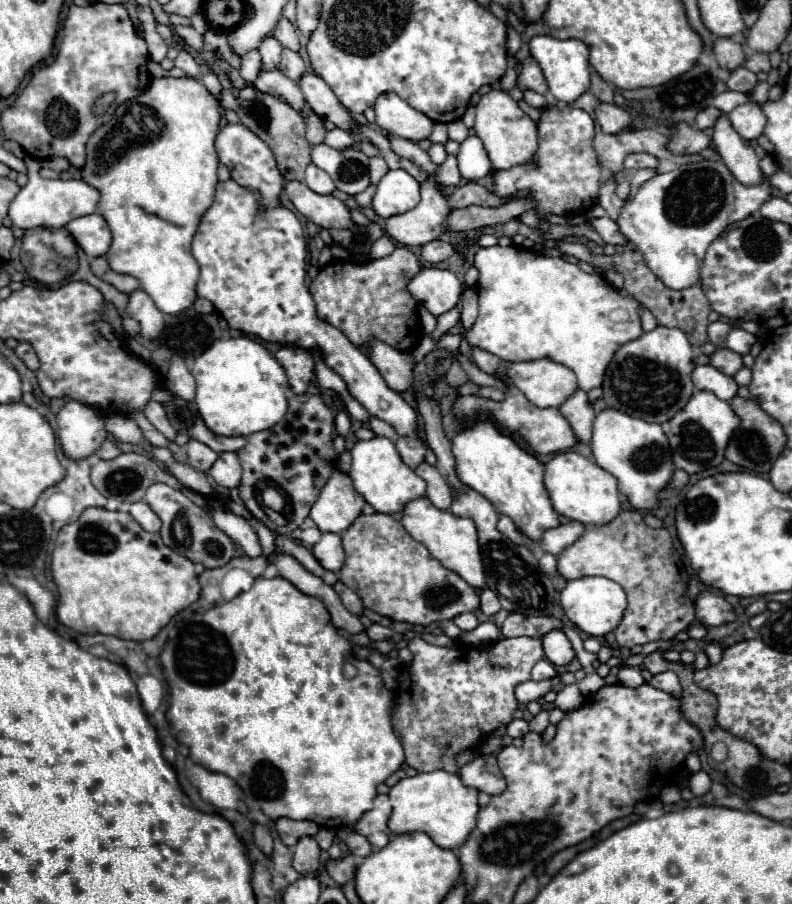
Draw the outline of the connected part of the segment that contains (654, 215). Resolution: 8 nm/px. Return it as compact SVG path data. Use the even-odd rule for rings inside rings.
M694 161L688 165L680 165L670 173L658 173L656 177L648 179L640 185L632 201L624 205L622 215L618 219L618 227L622 235L632 241L642 253L648 263L648 267L670 287L670 289L686 289L698 283L700 279L700 265L704 261L708 245L732 223L742 221L744 217L750 217L754 211L760 209L760 205L768 199L772 199L772 183L768 177L764 177L756 185L742 185L736 181L736 177L730 173L730 169L722 161Z

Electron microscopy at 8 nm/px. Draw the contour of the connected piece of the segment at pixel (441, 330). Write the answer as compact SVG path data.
M455 307L437 318L436 329L430 334L433 340L438 340L459 322L460 313L457 312L460 310Z

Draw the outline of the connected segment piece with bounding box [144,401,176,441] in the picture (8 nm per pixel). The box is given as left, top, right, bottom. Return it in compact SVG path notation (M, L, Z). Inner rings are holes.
M150 401L150 403L146 405L144 415L146 415L146 419L148 419L168 441L174 441L174 439L176 439L176 429L172 429L172 425L170 425L170 421L168 421L168 417L166 417L166 411L164 411L164 407L162 407L160 403Z

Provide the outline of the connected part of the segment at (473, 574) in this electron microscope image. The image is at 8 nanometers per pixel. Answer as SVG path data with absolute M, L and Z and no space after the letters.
M420 497L420 499L410 501L404 507L402 525L416 541L420 541L428 547L432 557L436 557L450 571L458 573L468 585L472 585L474 589L484 589L486 587L484 565L480 561L478 535L476 535L476 527L474 527L472 519L462 519L462 517L456 517L448 511L436 509L426 497Z

